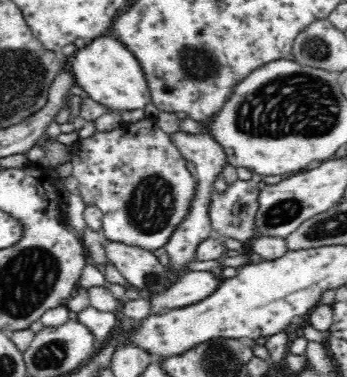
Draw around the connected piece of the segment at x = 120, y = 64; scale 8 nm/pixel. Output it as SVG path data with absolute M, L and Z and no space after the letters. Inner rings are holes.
M111 33L103 34L76 50L71 62L71 71L76 84L83 87L93 100L111 108L121 110L143 109L152 103L147 78L137 56Z

